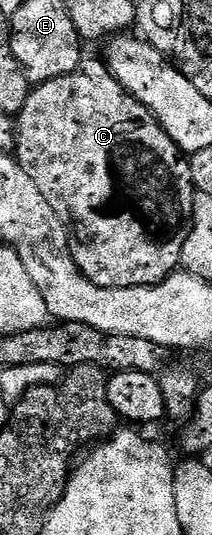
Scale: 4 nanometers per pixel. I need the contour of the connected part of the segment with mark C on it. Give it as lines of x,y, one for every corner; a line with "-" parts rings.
83,59
72,74
64,74
60,78
52,78
48,82
37,85
31,91
28,102
24,102
24,110
16,117
16,159
18,165
36,182
40,194
48,198
48,206
56,210
56,214
66,225
72,240
72,255
76,266
97,286
97,288
153,288
161,280
166,280
173,272
179,271
182,262
184,242
190,233
192,218
192,202
196,191
190,173
190,161
168,138
168,134
160,126
160,122
113,76
101,59

